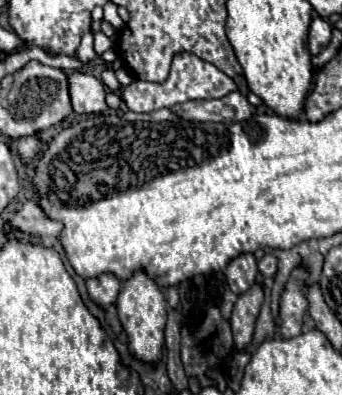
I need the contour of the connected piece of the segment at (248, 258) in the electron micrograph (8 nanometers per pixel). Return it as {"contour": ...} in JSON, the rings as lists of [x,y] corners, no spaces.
{"contour":[[[239,254],[237,258],[233,258],[233,262],[229,262],[225,270],[225,276],[233,294],[243,294],[245,290],[249,290],[257,276],[257,262],[253,254]]]}

